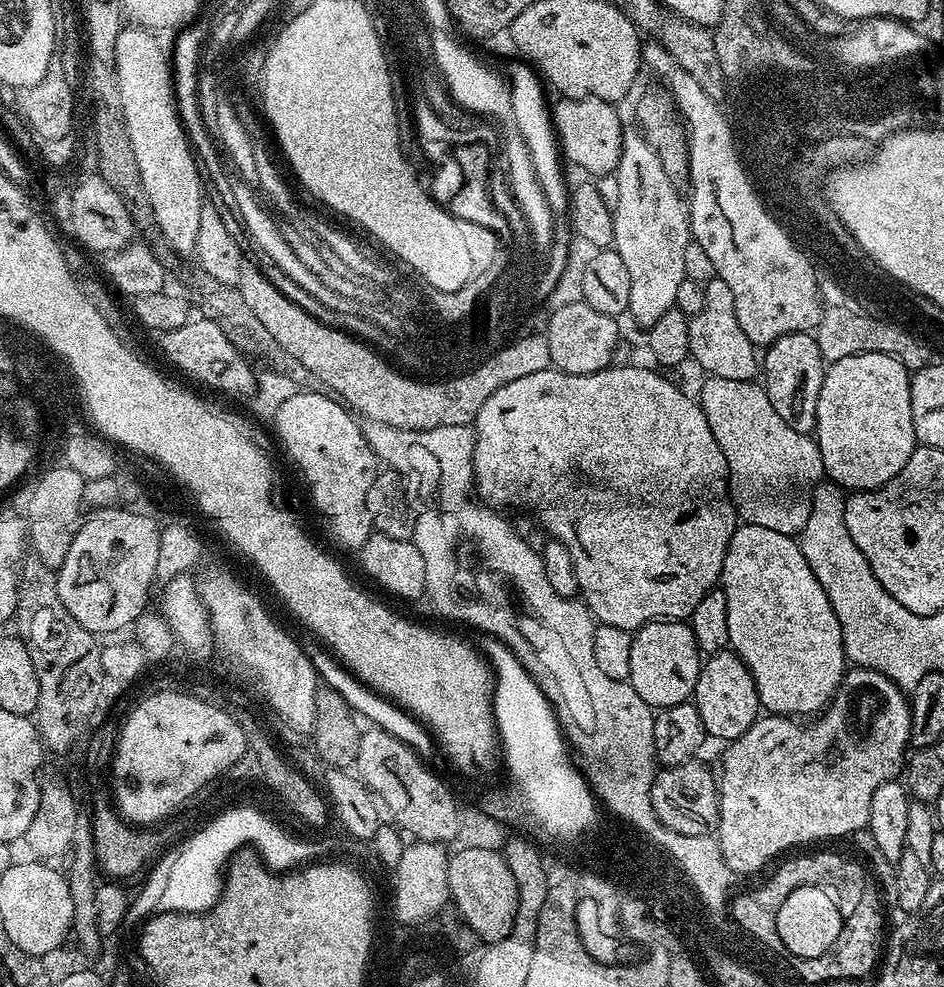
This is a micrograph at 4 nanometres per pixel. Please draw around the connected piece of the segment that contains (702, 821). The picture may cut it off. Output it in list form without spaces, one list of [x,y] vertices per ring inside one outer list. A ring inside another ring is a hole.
[[[689,762],[673,768],[661,767],[652,780],[652,806],[663,828],[686,835],[707,836],[720,820],[718,780],[704,764]]]

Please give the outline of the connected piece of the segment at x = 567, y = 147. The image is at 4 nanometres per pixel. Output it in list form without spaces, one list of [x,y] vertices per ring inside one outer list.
[[[584,96],[581,100],[560,98],[557,101],[551,114],[563,155],[571,163],[582,166],[593,177],[611,173],[620,161],[625,129],[616,113],[617,105],[597,96]]]

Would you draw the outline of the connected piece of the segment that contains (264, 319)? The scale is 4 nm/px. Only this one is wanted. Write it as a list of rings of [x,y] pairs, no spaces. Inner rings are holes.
[[[245,266],[240,269],[238,287],[243,298],[246,298],[247,305],[254,310],[255,317],[266,326],[267,330],[270,330],[275,341],[291,356],[298,358],[298,361],[302,362],[302,365],[306,366],[308,370],[313,371],[320,379],[321,385],[333,397],[343,401],[357,417],[382,422],[386,426],[394,426],[398,430],[425,432],[442,426],[471,425],[475,421],[478,410],[482,410],[486,398],[490,398],[490,394],[494,394],[494,390],[502,390],[502,386],[506,386],[506,382],[515,382],[518,378],[526,378],[526,374],[538,374],[542,370],[552,367],[547,335],[535,334],[530,338],[518,340],[516,348],[508,346],[508,352],[500,352],[500,356],[496,356],[496,360],[485,364],[484,368],[473,376],[467,376],[467,379],[455,383],[445,379],[441,384],[427,384],[428,380],[424,378],[411,380],[410,377],[403,376],[398,369],[391,368],[380,357],[383,355],[377,349],[365,344],[363,340],[355,340],[353,336],[342,330],[322,326],[322,322],[318,322],[318,318],[310,318],[310,314],[306,314],[306,310],[294,306],[294,302],[290,302],[290,298],[286,298],[286,294],[282,294],[282,290],[278,290],[278,286],[274,286],[255,266]]]

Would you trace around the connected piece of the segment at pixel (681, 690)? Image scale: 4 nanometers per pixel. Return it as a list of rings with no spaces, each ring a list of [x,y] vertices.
[[[654,620],[636,629],[630,646],[628,683],[654,710],[669,708],[693,699],[702,653],[696,645],[691,623],[682,620]]]

